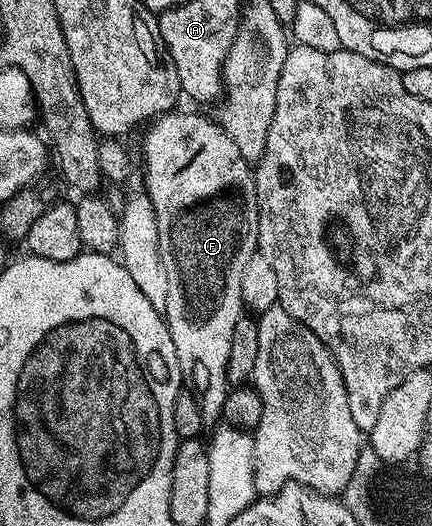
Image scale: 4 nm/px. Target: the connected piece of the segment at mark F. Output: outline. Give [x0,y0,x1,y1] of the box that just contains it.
[143,109,259,425]

